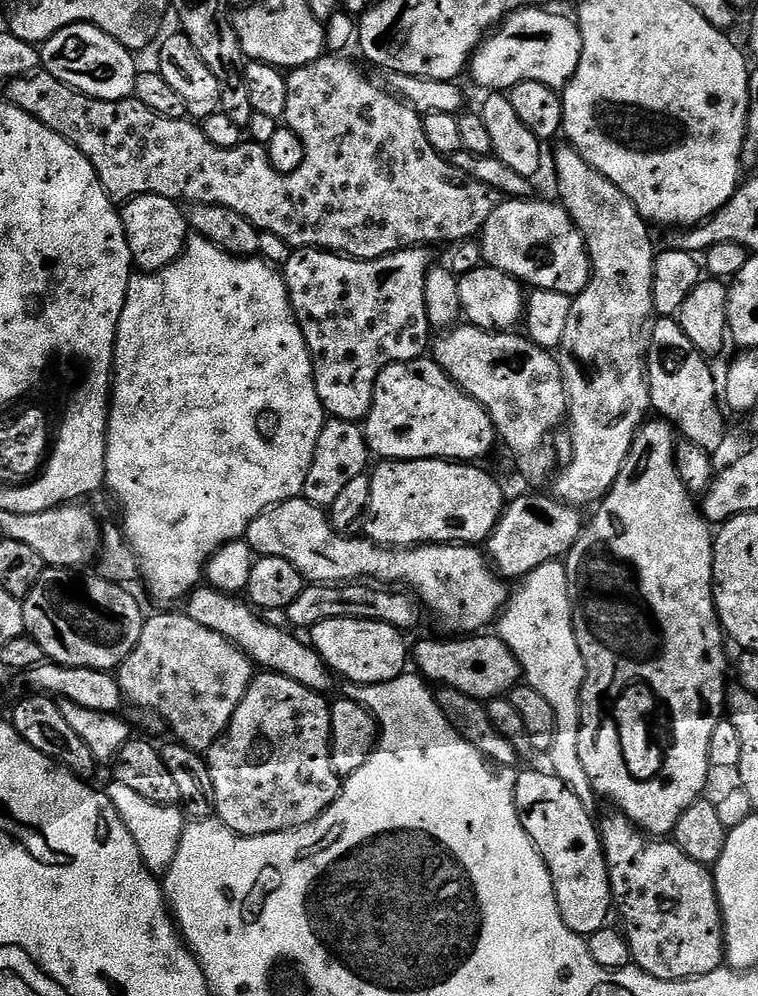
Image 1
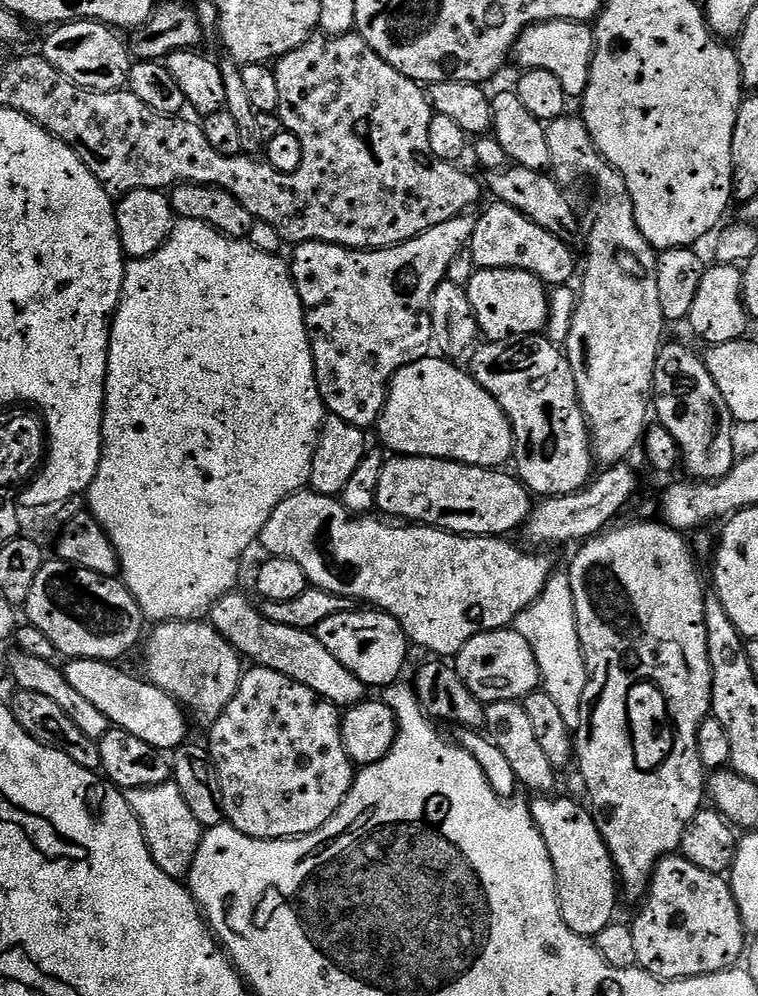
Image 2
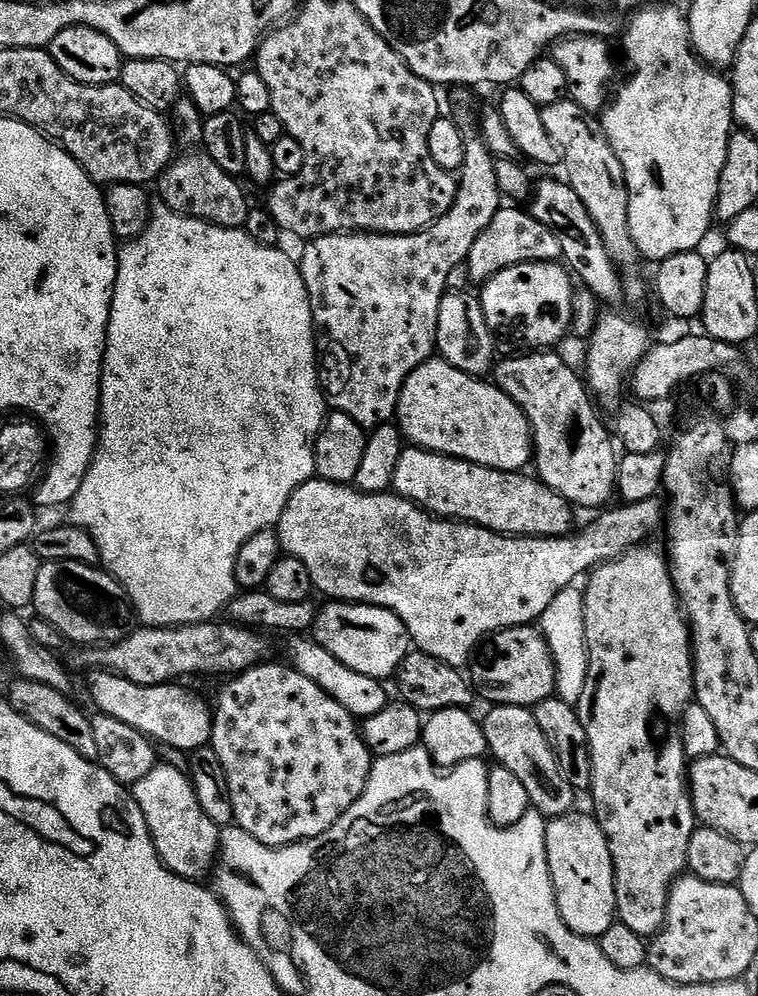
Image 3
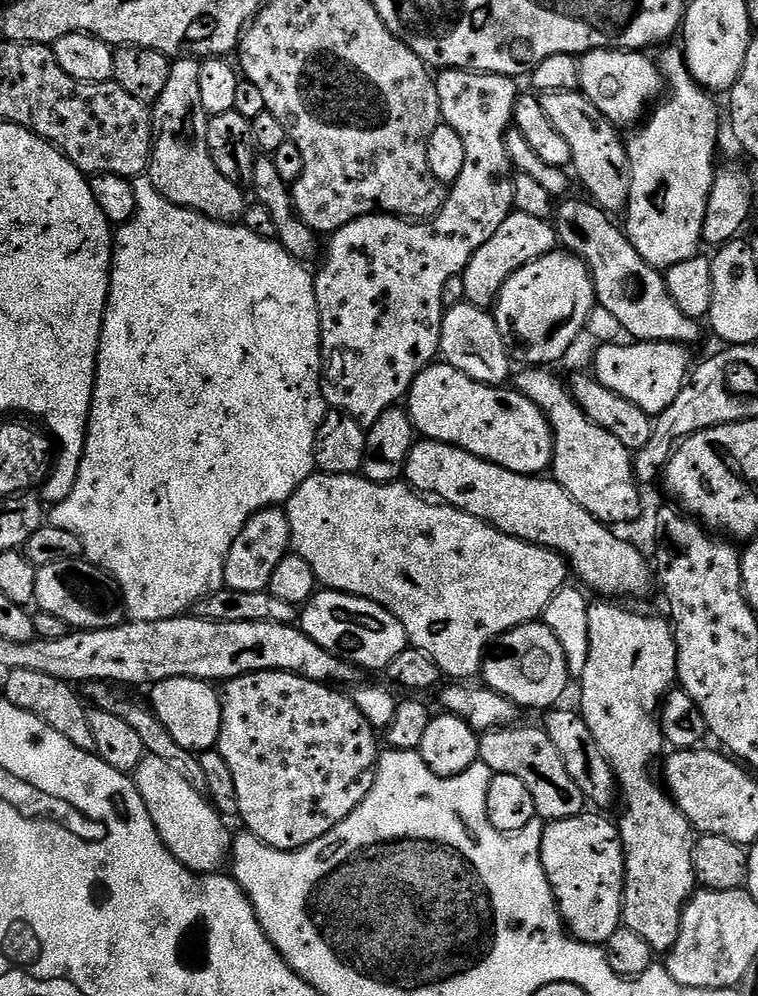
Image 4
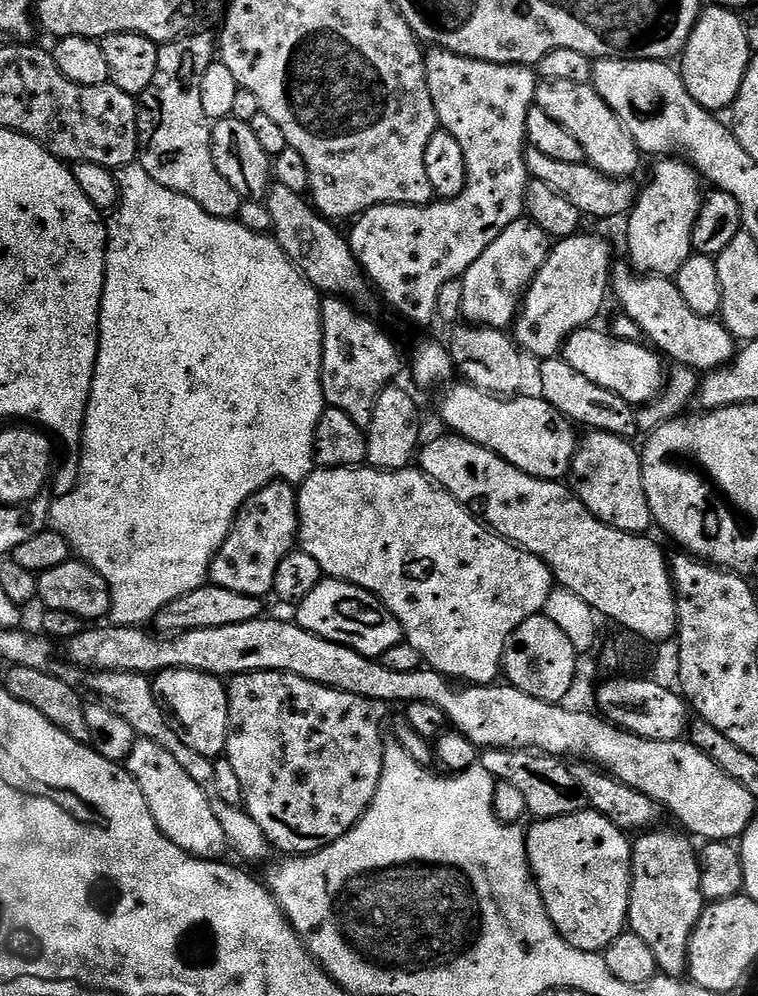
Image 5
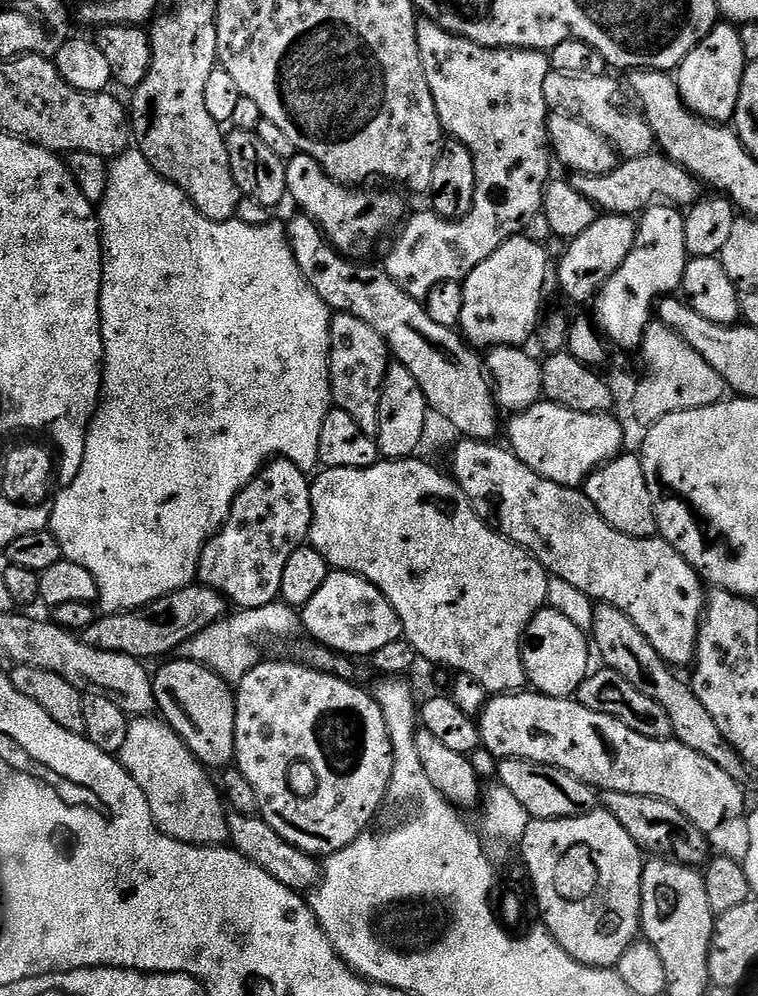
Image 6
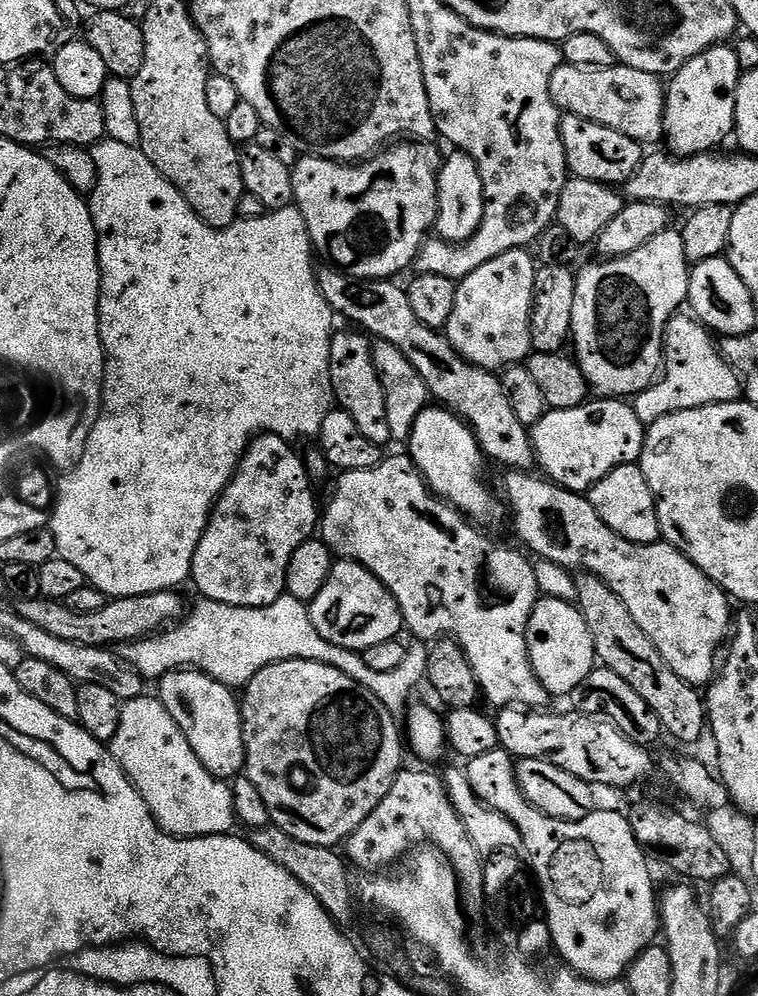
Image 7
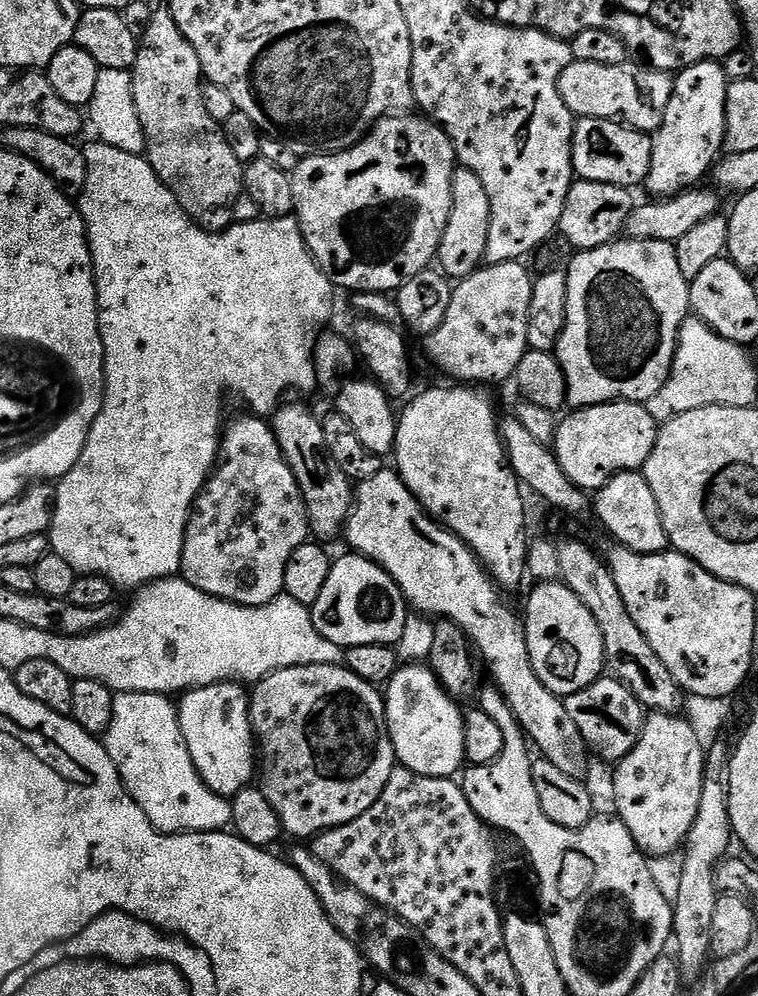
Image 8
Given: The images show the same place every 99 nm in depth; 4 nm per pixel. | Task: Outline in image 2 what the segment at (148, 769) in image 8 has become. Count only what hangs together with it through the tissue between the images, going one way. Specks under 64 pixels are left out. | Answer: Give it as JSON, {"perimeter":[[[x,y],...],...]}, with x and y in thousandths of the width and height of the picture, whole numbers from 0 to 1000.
{"perimeter":[[[230,785],[210,787],[202,791],[168,792],[169,808],[187,829],[187,837],[195,846],[203,865],[219,878],[234,882],[247,881],[251,869],[256,865],[256,857],[261,855],[270,832],[251,817],[251,809],[245,809],[245,801],[240,801],[240,793]]]}

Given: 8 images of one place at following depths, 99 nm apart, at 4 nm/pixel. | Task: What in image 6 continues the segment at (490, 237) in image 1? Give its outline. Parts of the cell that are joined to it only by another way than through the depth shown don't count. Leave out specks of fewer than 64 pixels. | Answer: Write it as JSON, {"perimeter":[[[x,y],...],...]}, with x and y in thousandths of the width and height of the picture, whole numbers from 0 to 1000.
{"perimeter":[[[697,235],[675,237],[666,241],[646,259],[641,259],[625,271],[613,277],[609,284],[609,319],[604,326],[606,332],[613,342],[624,350],[648,351],[657,348],[685,349],[695,346],[697,340],[706,338],[710,326],[715,321],[712,304],[718,301],[718,284],[726,281],[726,269],[723,273],[723,253],[707,241],[701,241]]]}

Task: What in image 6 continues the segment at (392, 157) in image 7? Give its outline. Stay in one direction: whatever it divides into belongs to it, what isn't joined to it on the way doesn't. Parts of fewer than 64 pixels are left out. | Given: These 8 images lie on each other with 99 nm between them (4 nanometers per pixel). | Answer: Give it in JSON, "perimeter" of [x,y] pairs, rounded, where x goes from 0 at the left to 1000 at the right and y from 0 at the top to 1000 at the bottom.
{"perimeter":[[[392,155],[379,162],[377,183],[383,201],[396,208],[392,210],[418,225],[429,240],[450,257],[463,262],[484,262],[484,257],[495,251],[496,244],[517,228],[518,232],[536,217],[533,201],[526,197],[526,192],[500,193],[491,189],[496,187],[471,191],[468,188],[447,185],[430,176],[418,161],[400,155]]]}

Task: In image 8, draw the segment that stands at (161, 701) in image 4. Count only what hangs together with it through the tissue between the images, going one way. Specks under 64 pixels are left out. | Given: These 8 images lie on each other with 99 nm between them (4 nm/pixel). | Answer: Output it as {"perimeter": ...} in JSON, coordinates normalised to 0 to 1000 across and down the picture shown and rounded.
{"perimeter":[[[311,685],[278,687],[270,691],[255,691],[241,696],[236,704],[235,714],[240,741],[245,741],[245,749],[251,753],[251,761],[256,761],[256,769],[289,799],[309,800],[334,786],[335,776],[340,771],[340,751],[335,746],[332,720],[330,718],[330,699],[321,695]]]}

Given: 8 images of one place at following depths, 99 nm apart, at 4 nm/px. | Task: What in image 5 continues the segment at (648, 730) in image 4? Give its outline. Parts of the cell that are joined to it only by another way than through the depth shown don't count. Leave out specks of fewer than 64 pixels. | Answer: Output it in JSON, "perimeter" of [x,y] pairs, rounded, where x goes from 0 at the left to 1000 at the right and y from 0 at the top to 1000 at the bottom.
{"perimeter":[[[851,834],[838,840],[834,848],[828,932],[842,938],[852,950],[858,950],[875,979],[897,982],[906,977],[910,946],[923,919],[929,917],[931,905],[926,898],[920,848],[913,848],[914,844],[901,834],[871,834]]]}

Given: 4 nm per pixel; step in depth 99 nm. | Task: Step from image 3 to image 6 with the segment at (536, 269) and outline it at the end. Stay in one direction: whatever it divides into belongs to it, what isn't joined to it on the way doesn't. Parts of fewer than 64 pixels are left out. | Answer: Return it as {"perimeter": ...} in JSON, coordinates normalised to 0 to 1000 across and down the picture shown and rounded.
{"perimeter":[[[788,216],[784,227],[777,227],[768,235],[748,242],[744,258],[739,261],[739,270],[732,270],[731,281],[739,284],[744,297],[760,305],[770,305],[782,300],[794,286],[809,277],[826,263],[831,251],[839,242],[840,222],[832,217]]]}

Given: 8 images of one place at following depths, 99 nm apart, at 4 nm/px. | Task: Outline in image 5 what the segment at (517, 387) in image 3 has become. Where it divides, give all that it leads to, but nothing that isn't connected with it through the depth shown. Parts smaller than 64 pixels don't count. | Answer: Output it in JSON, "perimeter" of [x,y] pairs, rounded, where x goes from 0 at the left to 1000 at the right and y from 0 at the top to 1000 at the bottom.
{"perimeter":[[[777,433],[772,438],[776,439],[764,443],[752,475],[752,489],[760,501],[770,505],[778,516],[799,524],[799,528],[810,528],[810,532],[838,538],[859,535],[863,523],[858,504],[852,500],[840,447],[838,450],[832,441],[803,434]]]}

